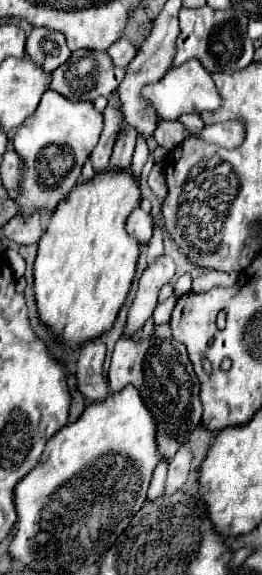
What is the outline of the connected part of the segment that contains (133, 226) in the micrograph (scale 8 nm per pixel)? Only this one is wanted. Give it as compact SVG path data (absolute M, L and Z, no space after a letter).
M136 206L126 220L126 230L138 242L148 240L152 236L152 216L148 212L144 212L140 206Z

